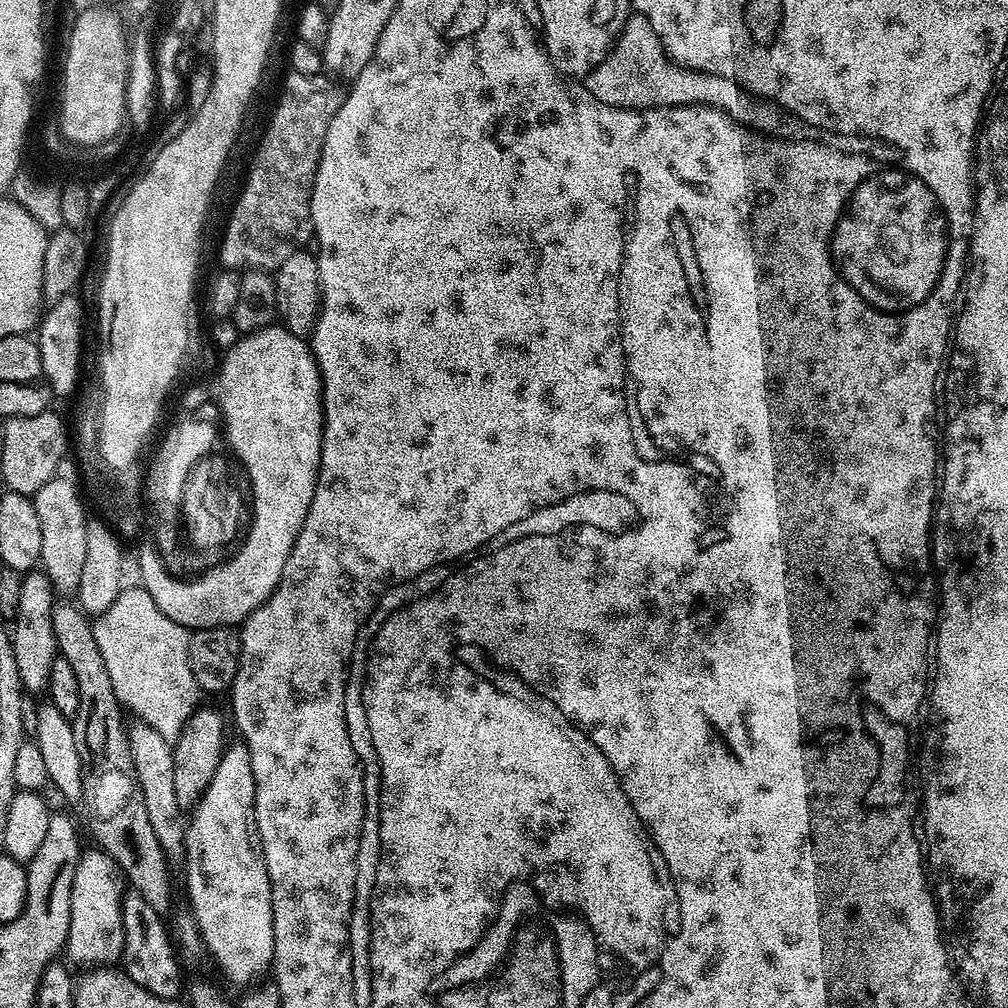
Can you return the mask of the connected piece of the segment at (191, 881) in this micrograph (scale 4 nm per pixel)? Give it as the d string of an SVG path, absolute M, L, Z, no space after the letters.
M243 742L229 743L225 747L218 770L214 770L214 778L210 778L202 798L187 817L182 871L188 883L187 907L196 919L210 960L212 956L221 974L232 984L251 986L257 983L263 977L260 975L272 968L274 910L272 887L254 818L254 770L250 766L250 750Z

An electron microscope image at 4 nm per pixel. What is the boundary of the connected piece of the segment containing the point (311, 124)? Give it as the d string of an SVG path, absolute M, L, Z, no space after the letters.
M289 71L287 75L272 121L243 178L243 187L220 241L218 260L228 270L277 270L314 236L312 191L326 130L330 130L330 122L338 114L345 93L342 88L340 92L341 85L335 79L324 74L307 76Z

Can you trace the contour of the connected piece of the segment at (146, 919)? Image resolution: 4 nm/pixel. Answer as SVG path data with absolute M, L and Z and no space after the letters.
M128 890L125 891L122 902L122 926L124 927L123 971L127 972L130 979L137 980L146 990L150 990L150 994L167 1000L177 999L182 992L181 961L178 959L177 949L170 943L170 928L165 917L158 910L153 910L146 903L146 898L142 898L142 894Z

